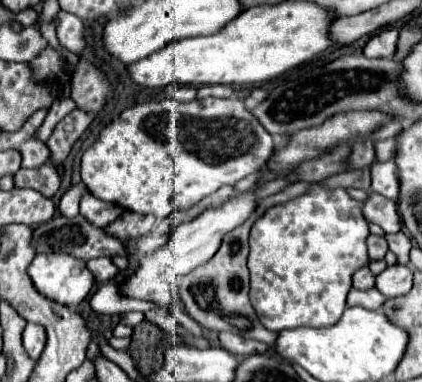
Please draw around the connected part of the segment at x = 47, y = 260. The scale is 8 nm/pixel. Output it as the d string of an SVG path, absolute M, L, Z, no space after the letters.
M37 254L27 274L41 296L71 308L91 292L95 282L85 262L67 254Z

